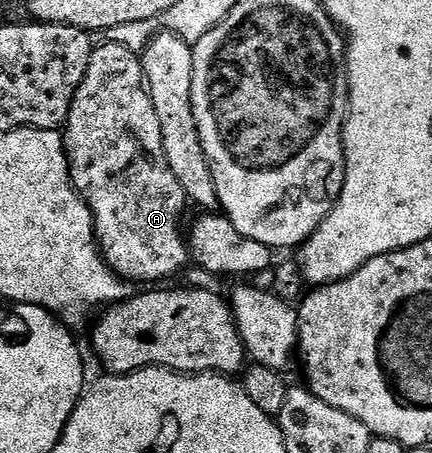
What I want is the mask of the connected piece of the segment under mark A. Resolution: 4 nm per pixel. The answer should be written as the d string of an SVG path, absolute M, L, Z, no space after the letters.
M99 43L90 56L88 62L88 74L84 74L84 82L76 90L72 98L70 113L64 125L64 143L66 146L66 157L70 163L70 181L74 183L74 189L78 195L86 201L90 207L90 213L94 216L94 232L97 236L98 246L102 257L109 265L115 275L135 285L154 286L157 280L166 280L174 276L187 263L191 263L192 257L188 247L187 237L184 235L184 224L182 228L182 215L186 212L188 201L184 186L176 182L176 174L172 174L172 166L168 166L168 158L164 154L164 138L160 135L160 118L156 118L156 106L152 106L150 91L146 88L146 75L142 69L142 61L139 53L133 52L123 44Z

